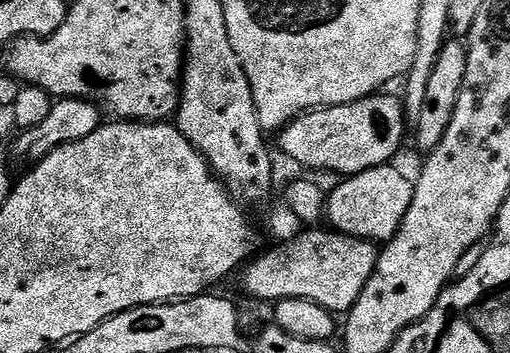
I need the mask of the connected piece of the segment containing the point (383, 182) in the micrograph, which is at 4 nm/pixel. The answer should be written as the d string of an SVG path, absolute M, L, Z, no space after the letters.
M394 164L378 165L369 171L352 173L335 190L330 190L325 210L330 228L347 237L360 237L362 241L386 243L393 240L405 215L409 211L412 178L406 177Z

